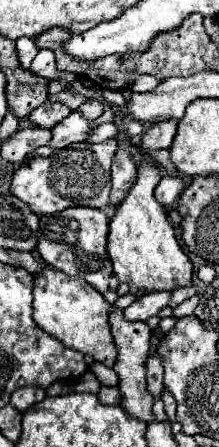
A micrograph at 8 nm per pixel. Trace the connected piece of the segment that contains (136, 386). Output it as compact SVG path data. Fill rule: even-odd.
M113 307L111 313L111 331L115 337L115 345L117 345L117 363L115 363L115 373L119 375L119 391L123 393L123 411L129 413L135 419L141 419L145 423L153 423L155 417L151 413L151 405L153 405L153 397L147 391L147 383L145 383L145 361L147 361L147 353L149 353L149 337L151 337L151 329L147 327L147 323L127 323L123 319L123 311Z

